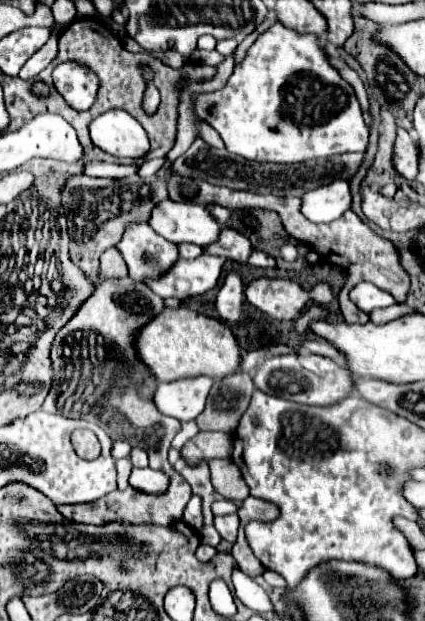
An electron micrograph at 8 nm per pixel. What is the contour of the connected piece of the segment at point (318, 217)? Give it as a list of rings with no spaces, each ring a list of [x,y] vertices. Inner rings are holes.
[[[340,179],[312,189],[302,197],[302,211],[314,223],[330,223],[342,217],[352,205],[350,183]]]

